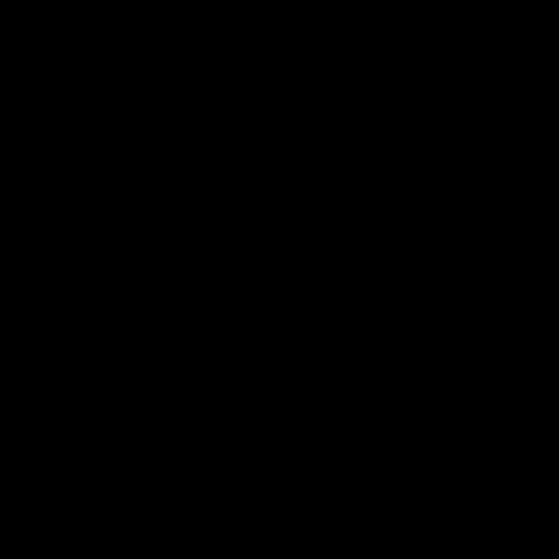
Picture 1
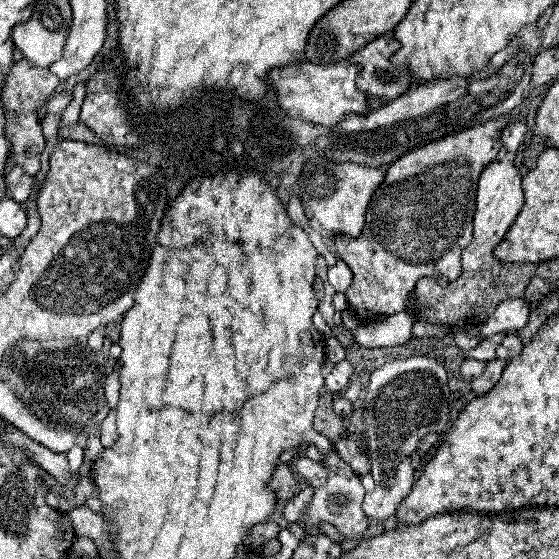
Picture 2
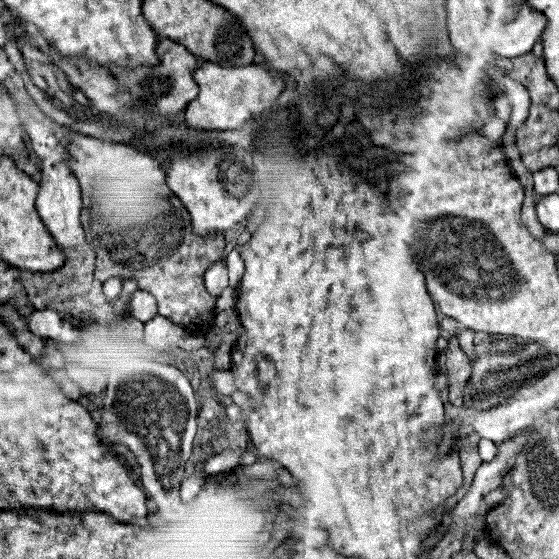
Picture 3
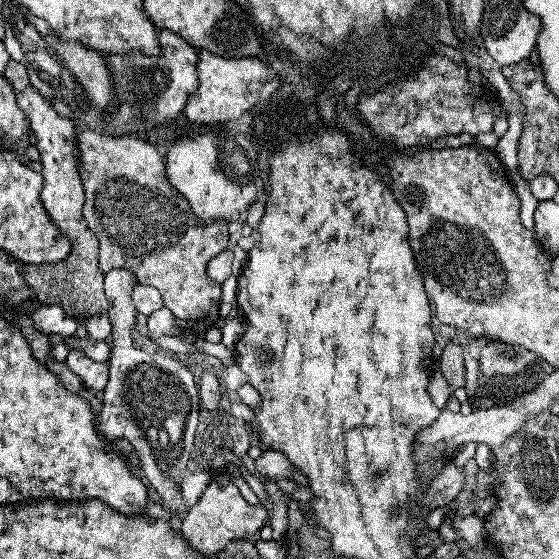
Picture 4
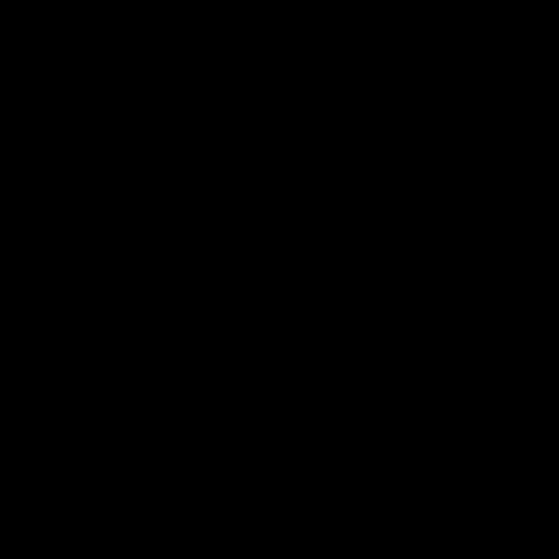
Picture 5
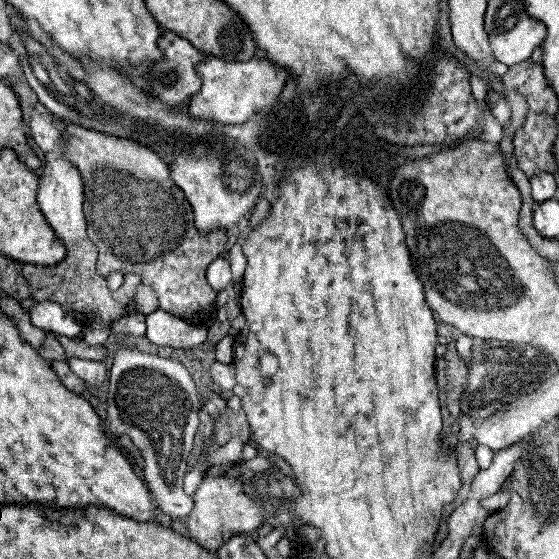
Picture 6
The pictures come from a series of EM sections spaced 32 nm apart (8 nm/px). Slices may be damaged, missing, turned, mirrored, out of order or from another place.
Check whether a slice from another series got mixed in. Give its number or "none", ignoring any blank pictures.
none

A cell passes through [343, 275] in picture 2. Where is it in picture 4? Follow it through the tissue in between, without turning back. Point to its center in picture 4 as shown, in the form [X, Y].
[220, 269]

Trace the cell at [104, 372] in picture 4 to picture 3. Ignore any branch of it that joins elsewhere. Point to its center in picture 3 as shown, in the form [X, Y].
[92, 381]

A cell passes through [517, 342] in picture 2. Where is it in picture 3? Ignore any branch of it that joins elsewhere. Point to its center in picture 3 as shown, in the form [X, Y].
[53, 358]

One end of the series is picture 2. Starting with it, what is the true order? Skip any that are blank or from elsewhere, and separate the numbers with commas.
2, 6, 3, 4

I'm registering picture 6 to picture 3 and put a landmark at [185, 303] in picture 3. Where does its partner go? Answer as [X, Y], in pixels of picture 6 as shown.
[187, 296]

